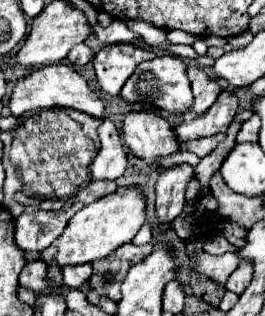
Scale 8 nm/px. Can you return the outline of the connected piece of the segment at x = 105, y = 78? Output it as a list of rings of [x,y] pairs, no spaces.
[[[112,44],[104,46],[96,56],[94,56],[94,70],[98,84],[104,92],[116,96],[128,76],[134,72],[134,68],[144,62],[154,58],[156,54],[152,50],[134,46],[134,44]]]

